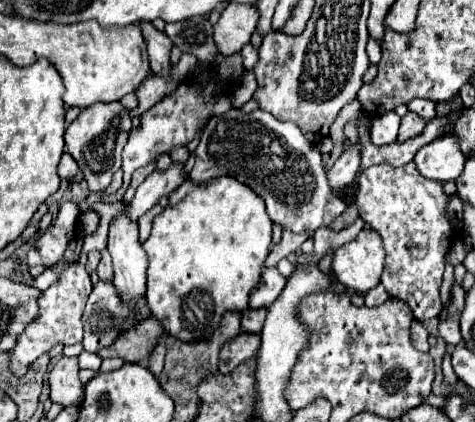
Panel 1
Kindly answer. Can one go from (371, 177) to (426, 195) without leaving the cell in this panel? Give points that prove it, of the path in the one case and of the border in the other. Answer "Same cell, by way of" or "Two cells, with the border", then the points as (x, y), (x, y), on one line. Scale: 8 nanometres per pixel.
Same cell, by way of (386, 187), (405, 190), (419, 190)

